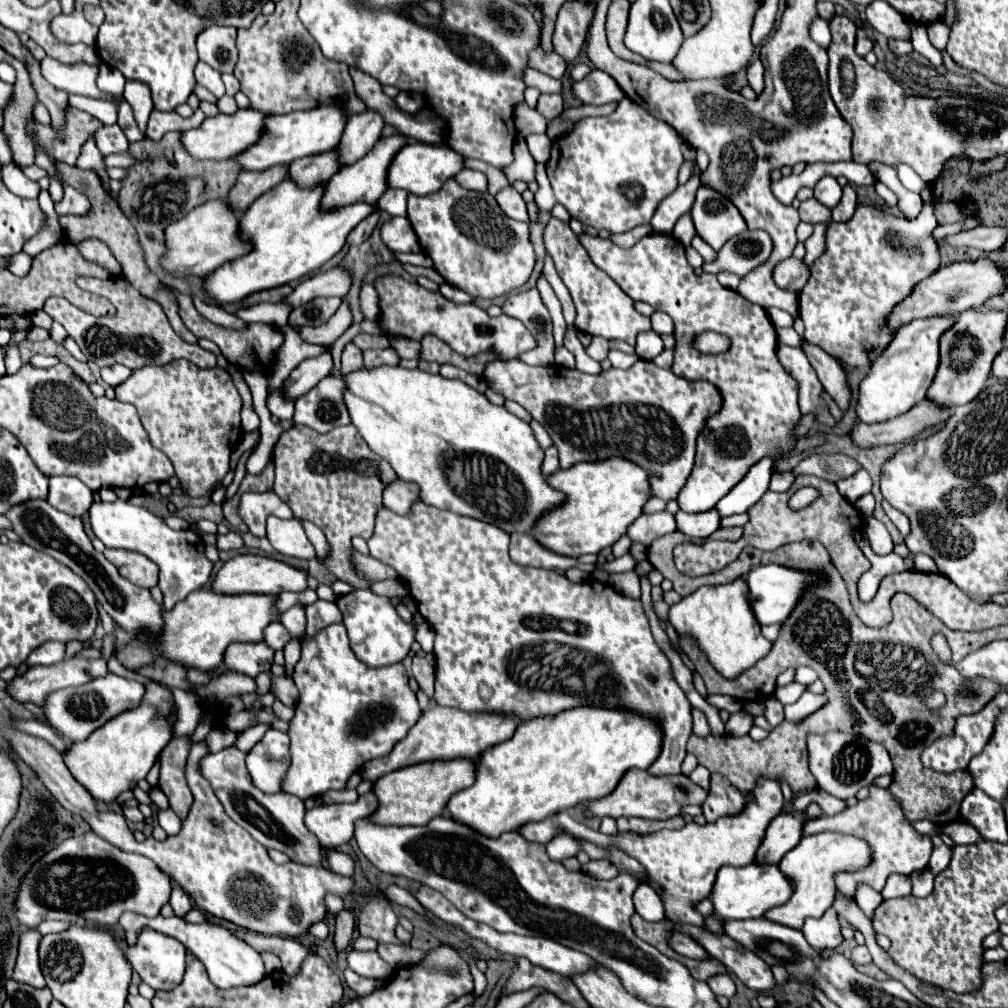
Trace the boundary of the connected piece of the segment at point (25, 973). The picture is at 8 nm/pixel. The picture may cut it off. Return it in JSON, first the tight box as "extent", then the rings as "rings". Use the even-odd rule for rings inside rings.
{"extent":[14,929,46,987],"rings":[[[26,929],[20,933],[20,945],[18,945],[18,959],[14,965],[14,979],[28,983],[32,987],[46,987],[44,975],[40,971],[38,963],[38,943],[42,935],[38,929]]]}

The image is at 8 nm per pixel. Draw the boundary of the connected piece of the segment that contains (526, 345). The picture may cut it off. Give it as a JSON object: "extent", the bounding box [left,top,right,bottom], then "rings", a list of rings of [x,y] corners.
{"extent":[374,275,536,359],"rings":[[[384,275],[374,281],[380,301],[380,315],[376,319],[380,331],[388,337],[408,337],[422,341],[424,335],[436,335],[450,345],[462,357],[474,357],[478,353],[494,353],[498,359],[516,359],[520,353],[536,347],[532,333],[510,315],[490,317],[478,305],[458,305],[446,299],[438,291],[428,291],[418,283],[410,283],[400,275]]]}

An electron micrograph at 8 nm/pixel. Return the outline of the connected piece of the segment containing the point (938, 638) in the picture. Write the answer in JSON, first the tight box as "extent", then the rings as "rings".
{"extent":[931,634,951,663],"rings":[[[936,634],[932,638],[931,645],[934,652],[944,661],[944,663],[950,663],[951,651],[942,634]]]}

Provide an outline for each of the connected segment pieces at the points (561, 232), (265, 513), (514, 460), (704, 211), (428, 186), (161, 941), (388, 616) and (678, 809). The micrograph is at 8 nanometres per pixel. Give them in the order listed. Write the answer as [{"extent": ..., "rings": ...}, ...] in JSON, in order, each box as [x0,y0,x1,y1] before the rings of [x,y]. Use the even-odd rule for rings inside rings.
[{"extent":[544,217,650,345],"rings":[[[550,217],[546,229],[544,229],[544,245],[548,253],[554,259],[556,271],[564,285],[568,287],[574,305],[576,305],[576,327],[588,335],[600,335],[604,339],[622,339],[630,345],[636,343],[636,335],[640,331],[650,329],[650,319],[640,315],[634,309],[634,301],[616,285],[614,279],[610,279],[600,267],[596,267],[590,259],[590,255],[584,251],[578,235],[570,229],[568,223]]]},{"extent":[238,491,292,537],"rings":[[[274,491],[244,493],[240,497],[238,515],[256,537],[266,537],[266,519],[270,515],[276,515],[280,519],[292,519],[290,507]]]},{"extent":[342,365,564,533],"rings":[[[400,365],[362,367],[342,375],[342,379],[346,383],[344,403],[352,425],[360,431],[368,447],[392,465],[400,479],[420,487],[422,503],[492,523],[506,533],[530,533],[544,509],[552,509],[552,505],[564,501],[564,495],[548,487],[540,473],[544,451],[540,449],[530,425],[504,407],[492,405],[482,393],[466,383],[444,379],[442,375],[432,375],[420,369],[404,369]],[[478,455],[484,455],[486,467],[466,465],[466,461],[472,461],[472,457]]]},{"extent":[692,185,746,251],"rings":[[[700,185],[696,201],[692,205],[692,221],[696,233],[714,251],[720,251],[728,239],[746,231],[746,223],[738,215],[736,207],[732,207],[726,197],[716,195],[716,191],[704,185]]]},{"extent":[388,145,464,195],"rings":[[[404,145],[392,159],[388,167],[388,187],[404,189],[414,195],[432,195],[440,191],[446,179],[454,177],[462,169],[464,157],[458,155],[450,147],[434,147],[434,145]]]},{"extent":[126,931,186,991],"rings":[[[142,931],[138,945],[126,953],[132,969],[156,991],[172,991],[182,983],[186,947],[164,933]]]},{"extent":[336,589,422,667],"rings":[[[356,589],[348,595],[342,595],[336,599],[336,605],[344,615],[342,623],[348,629],[354,653],[364,663],[370,663],[370,667],[384,667],[402,661],[414,643],[418,625],[422,623],[420,613],[416,613],[410,623],[404,621],[388,597],[380,597],[370,589]]]},{"extent":[586,769,708,821],"rings":[[[630,769],[626,775],[620,779],[618,787],[606,795],[604,799],[592,801],[586,815],[588,817],[644,817],[644,819],[656,819],[664,821],[676,815],[682,815],[682,809],[686,805],[702,805],[704,799],[708,797],[708,791],[696,785],[690,777],[686,775],[664,775],[664,777],[654,777],[644,769]]]}]

